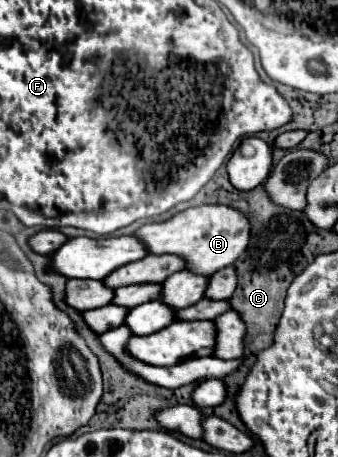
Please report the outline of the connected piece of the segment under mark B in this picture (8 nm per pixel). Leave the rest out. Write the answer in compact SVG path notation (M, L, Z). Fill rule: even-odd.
M199 205L175 213L167 221L147 223L135 231L143 243L149 245L149 253L175 253L189 261L189 269L201 275L213 275L215 271L233 265L247 249L251 239L251 221L239 209L227 205Z

